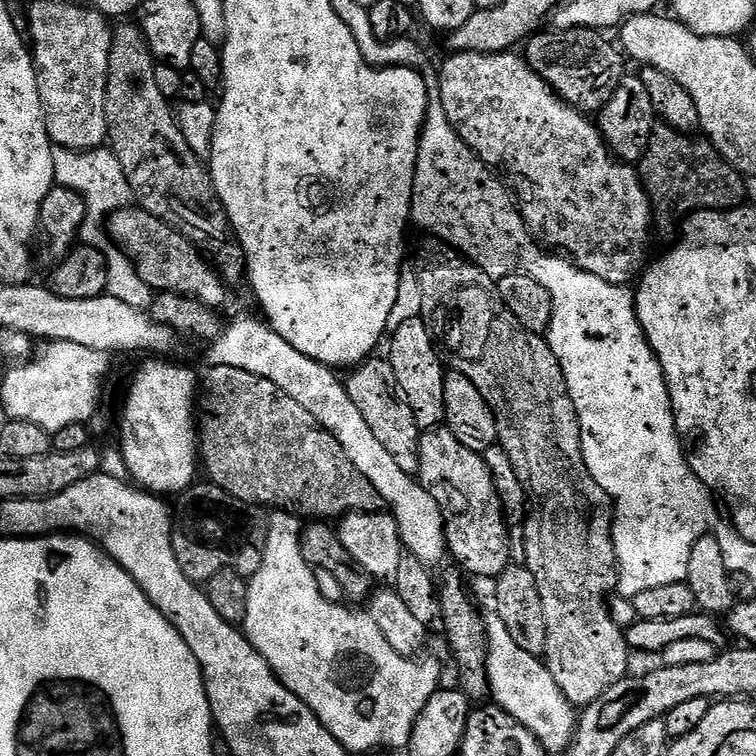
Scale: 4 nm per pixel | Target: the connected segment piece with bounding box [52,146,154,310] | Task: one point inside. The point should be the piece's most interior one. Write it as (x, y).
(96, 175)

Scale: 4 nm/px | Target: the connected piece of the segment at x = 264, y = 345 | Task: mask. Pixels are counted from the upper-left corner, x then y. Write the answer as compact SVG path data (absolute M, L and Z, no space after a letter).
M263 319L236 320L232 325L221 331L218 339L207 345L208 364L213 368L218 366L234 366L246 370L250 374L258 374L263 380L274 382L282 394L290 394L298 406L302 406L314 417L320 428L324 428L346 450L346 458L370 478L374 490L378 490L381 501L387 511L396 519L400 531L400 541L404 543L407 555L418 558L418 562L429 566L437 566L446 560L446 541L444 538L444 515L430 498L430 494L420 485L416 476L406 474L401 470L394 458L374 438L374 430L366 418L362 418L362 410L354 406L345 385L333 369L325 364L314 362L314 358L306 358L286 338L282 338L273 328L269 328Z

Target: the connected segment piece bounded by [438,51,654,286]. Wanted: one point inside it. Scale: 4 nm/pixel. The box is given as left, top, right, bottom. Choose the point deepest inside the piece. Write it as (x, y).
(571, 190)

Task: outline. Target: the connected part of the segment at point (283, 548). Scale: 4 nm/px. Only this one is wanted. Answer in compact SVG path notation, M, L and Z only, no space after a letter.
M288 510L273 511L271 516L264 534L262 566L248 580L244 635L266 658L277 678L314 710L320 724L349 753L372 752L375 748L407 749L418 714L422 714L426 702L441 687L439 662L398 654L386 638L380 637L378 626L372 624L367 614L355 616L348 608L332 608L331 602L320 593L317 573L302 558L301 521Z

